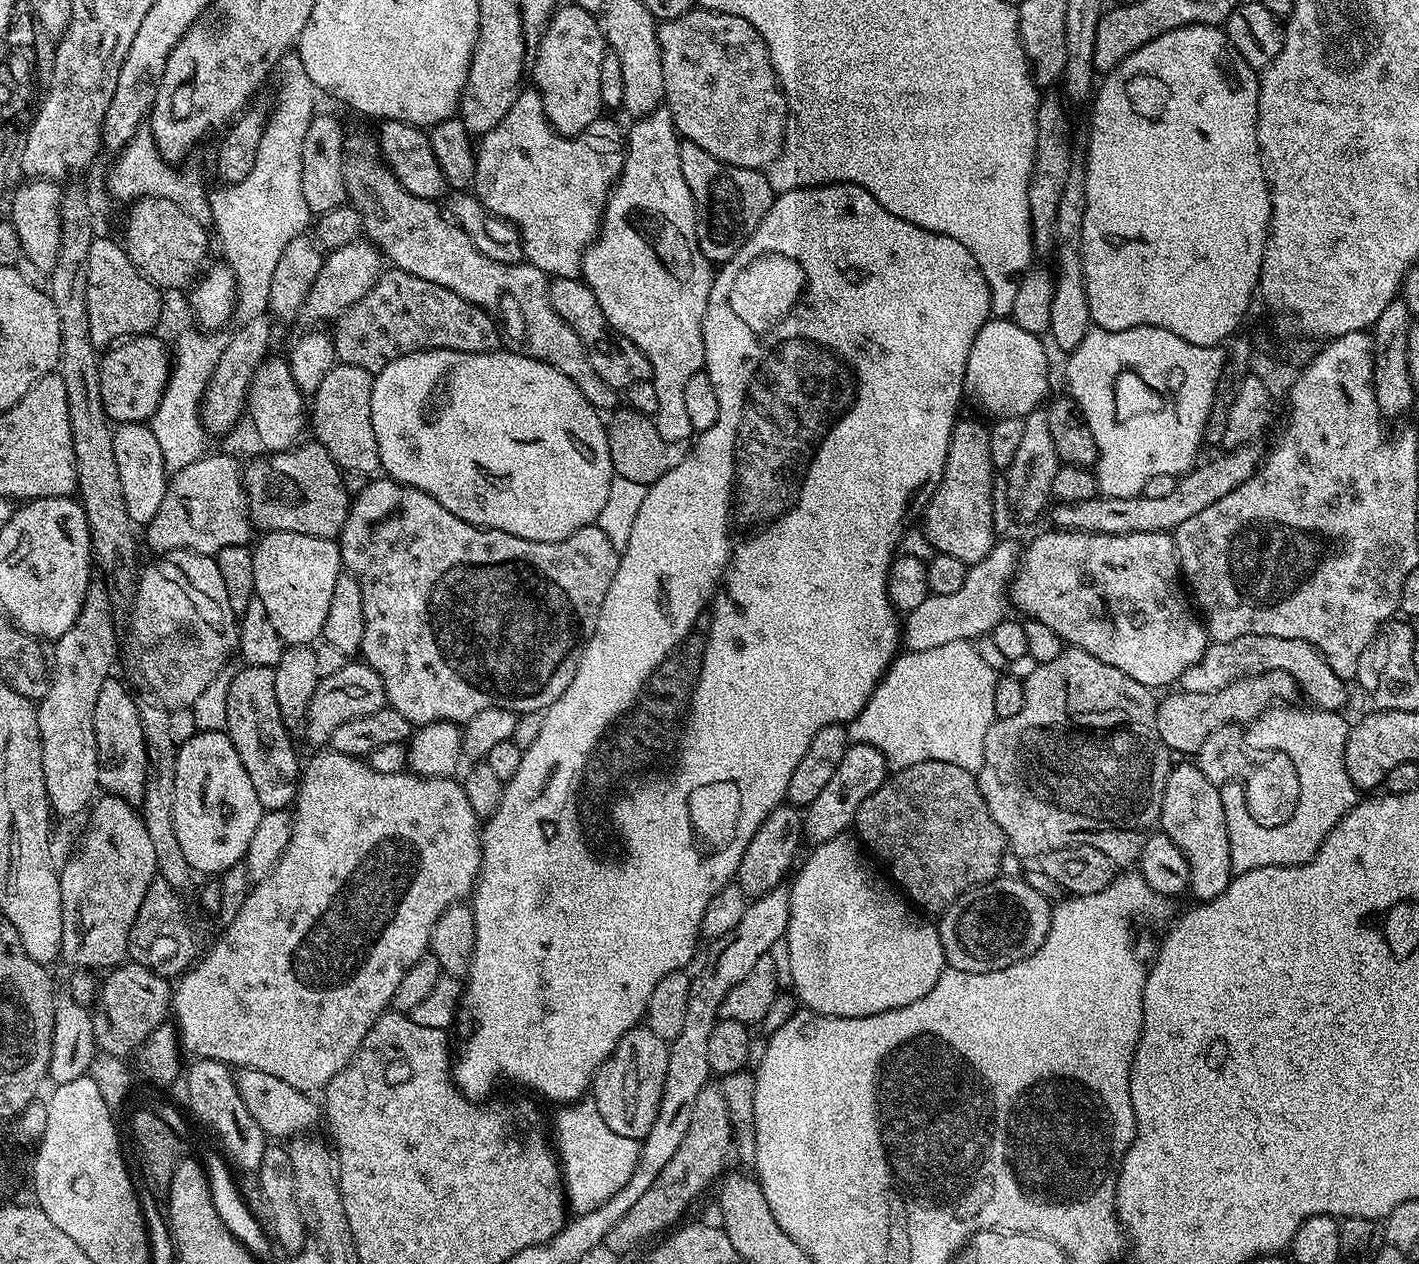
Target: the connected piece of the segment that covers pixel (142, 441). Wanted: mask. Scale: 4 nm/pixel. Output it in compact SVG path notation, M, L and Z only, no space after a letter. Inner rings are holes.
M116 424L112 441L114 442L114 462L118 462L118 478L122 478L122 494L126 502L126 510L130 514L133 525L146 526L158 514L158 506L162 506L162 494L166 494L166 486L170 479L164 467L162 450L158 447L158 438L154 438L151 427L142 424Z

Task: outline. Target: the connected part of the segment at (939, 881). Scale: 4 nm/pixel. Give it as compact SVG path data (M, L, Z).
M927 760L893 771L866 802L858 806L854 832L861 845L888 867L887 875L899 885L903 895L917 909L925 908L920 909L925 913L943 913L963 892L997 879L1006 851L1002 830L998 822L990 818L990 810L980 793L979 779L970 770L954 766L954 762Z

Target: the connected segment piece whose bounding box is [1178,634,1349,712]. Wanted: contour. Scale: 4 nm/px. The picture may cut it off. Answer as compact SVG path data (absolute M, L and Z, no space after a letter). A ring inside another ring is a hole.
M1250 634L1234 638L1234 642L1212 642L1203 658L1190 670L1180 675L1178 688L1190 694L1206 694L1230 686L1241 676L1260 676L1263 672L1285 672L1294 678L1297 689L1313 700L1317 709L1325 712L1340 712L1348 700L1349 685L1326 662L1324 655L1314 645L1294 638L1274 638L1262 634Z

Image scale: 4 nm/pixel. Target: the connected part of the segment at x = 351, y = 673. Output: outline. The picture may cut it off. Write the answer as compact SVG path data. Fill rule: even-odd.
M346 662L338 674L330 674L318 682L314 694L308 703L304 715L302 732L308 735L308 740L316 746L324 746L331 741L334 730L342 726L342 722L350 722L350 718L362 718L366 714L374 714L385 707L386 697L382 678L378 678L376 671L363 662Z

